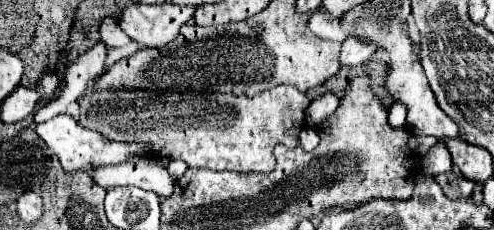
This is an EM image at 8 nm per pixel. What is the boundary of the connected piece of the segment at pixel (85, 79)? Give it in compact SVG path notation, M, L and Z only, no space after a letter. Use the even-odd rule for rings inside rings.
M98 41L92 49L84 51L74 63L70 63L64 71L64 89L62 95L56 101L38 105L34 113L34 123L46 123L54 115L70 113L76 119L78 113L78 101L84 97L84 89L96 81L96 77L104 71L104 59L106 59L106 45Z

